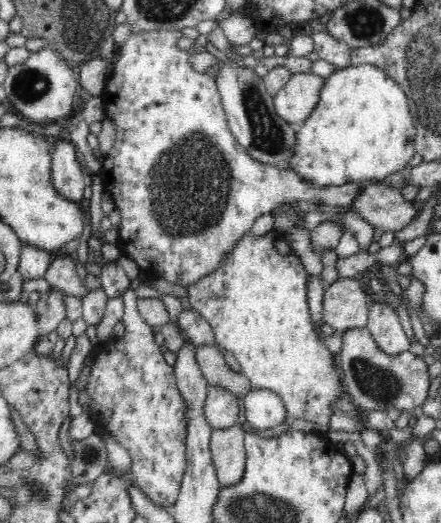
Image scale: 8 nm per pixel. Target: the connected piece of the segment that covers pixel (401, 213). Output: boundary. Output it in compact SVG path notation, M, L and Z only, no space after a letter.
M376 180L364 184L351 208L372 227L398 232L418 218L420 206L406 201L396 188Z

